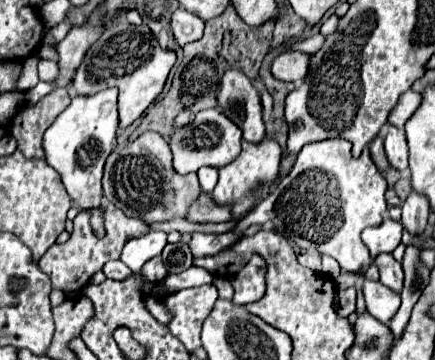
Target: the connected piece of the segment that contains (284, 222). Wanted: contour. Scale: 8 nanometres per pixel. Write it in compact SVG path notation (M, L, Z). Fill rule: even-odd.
M343 138L311 142L301 148L293 170L275 184L271 194L259 202L251 214L237 222L235 230L225 234L193 232L189 246L195 258L213 256L233 246L251 224L261 224L277 228L283 234L293 234L297 246L303 250L313 248L319 254L327 252L339 262L343 272L357 272L371 262L361 232L383 222L383 212L387 210L385 190L387 182L373 164L369 150L361 158L353 158L351 142Z

